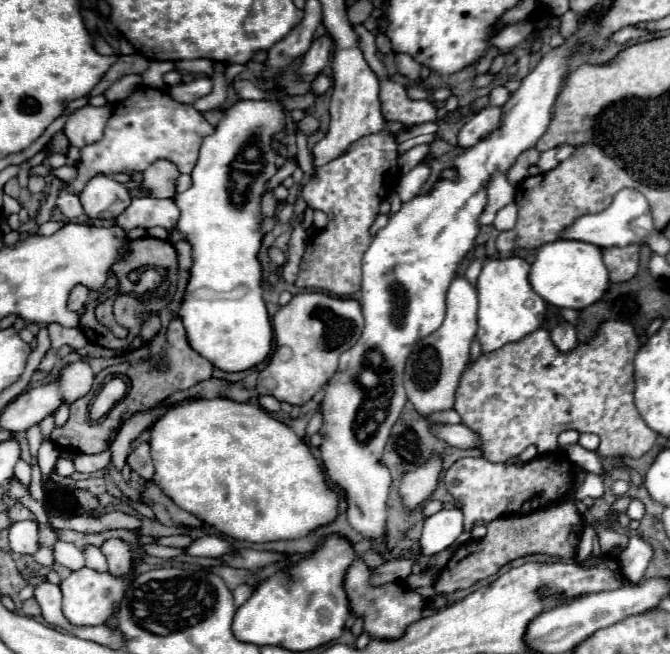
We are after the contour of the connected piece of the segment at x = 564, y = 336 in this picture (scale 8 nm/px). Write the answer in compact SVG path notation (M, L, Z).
M560 322L556 328L552 328L552 330L550 330L550 336L552 336L554 346L556 346L560 352L564 352L564 354L572 352L572 350L578 346L576 328L574 328L572 324L568 324L568 322Z

